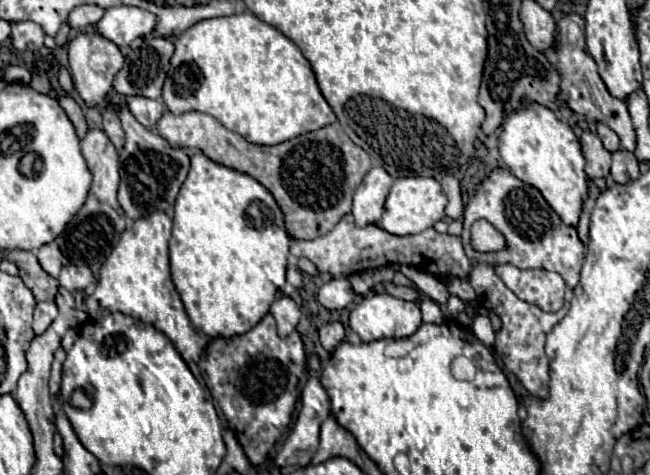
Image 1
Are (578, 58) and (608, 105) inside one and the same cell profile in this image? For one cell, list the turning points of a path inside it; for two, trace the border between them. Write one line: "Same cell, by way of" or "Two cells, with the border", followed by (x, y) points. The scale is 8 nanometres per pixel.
Same cell, by way of (592, 82)

